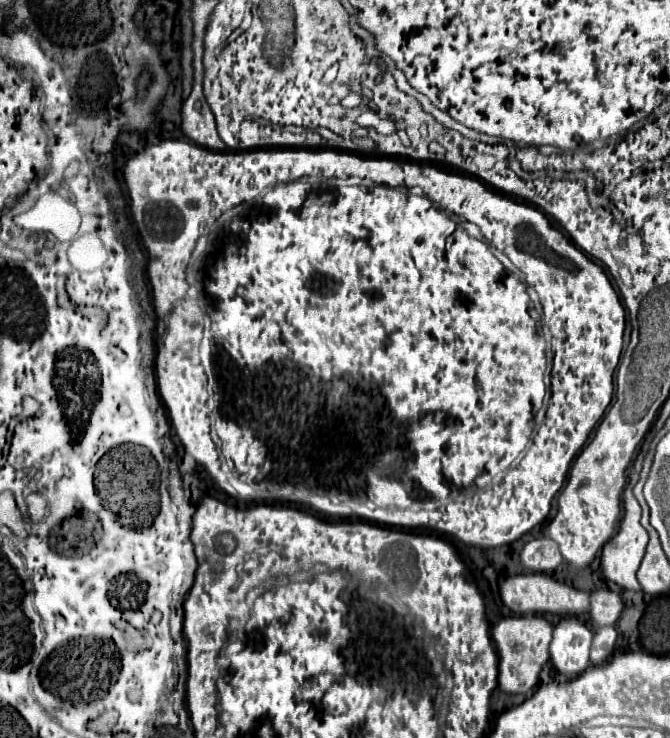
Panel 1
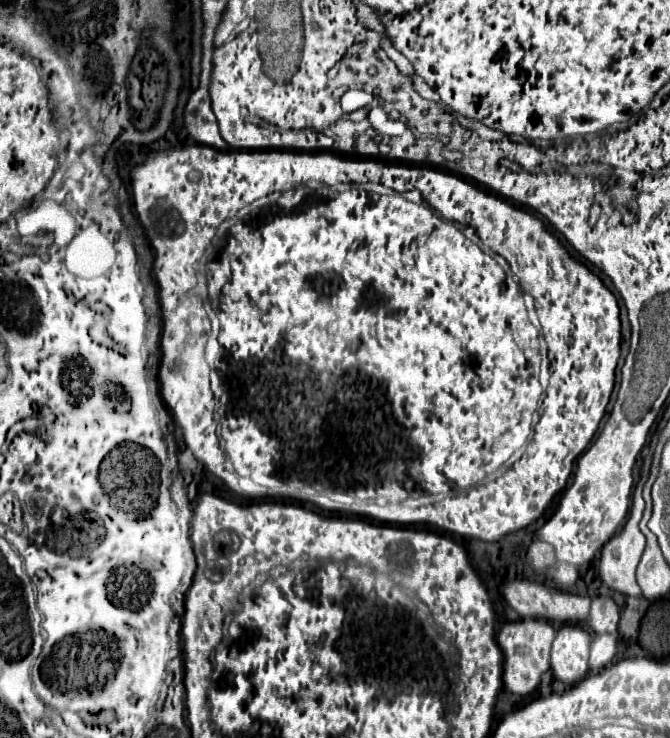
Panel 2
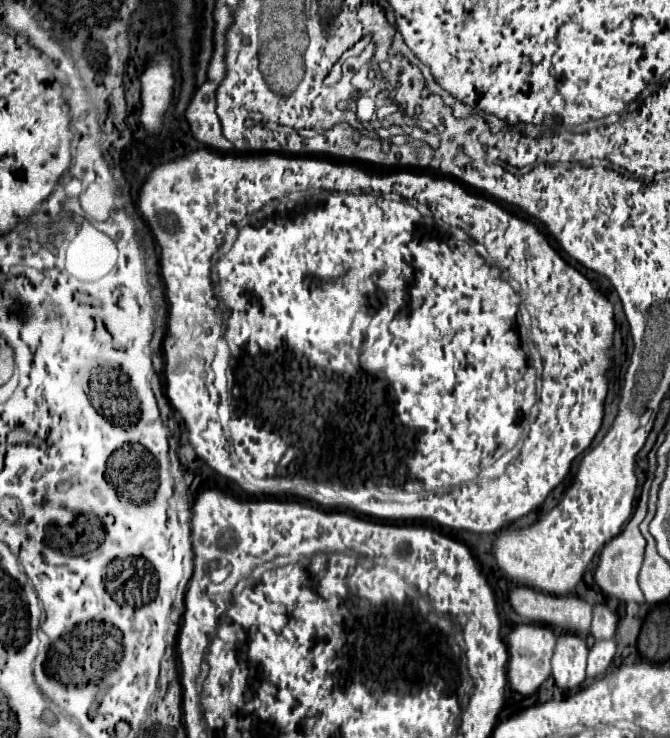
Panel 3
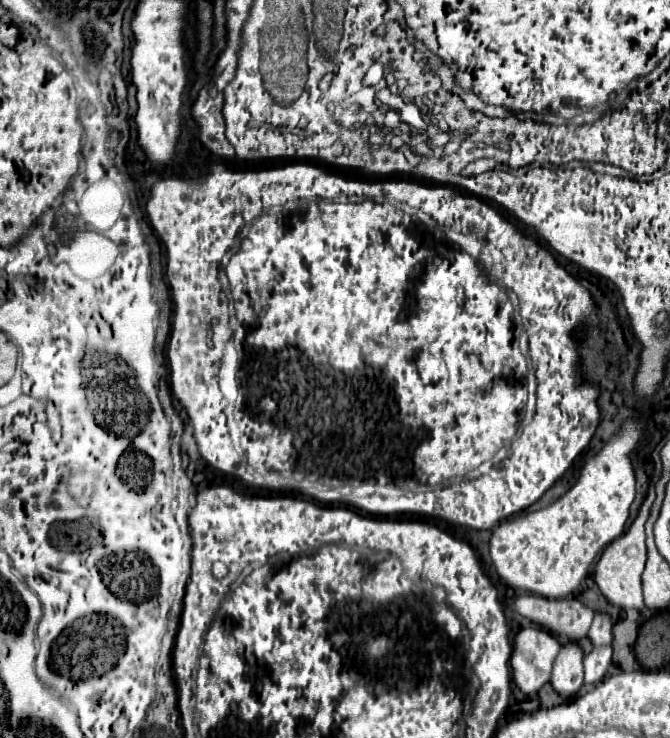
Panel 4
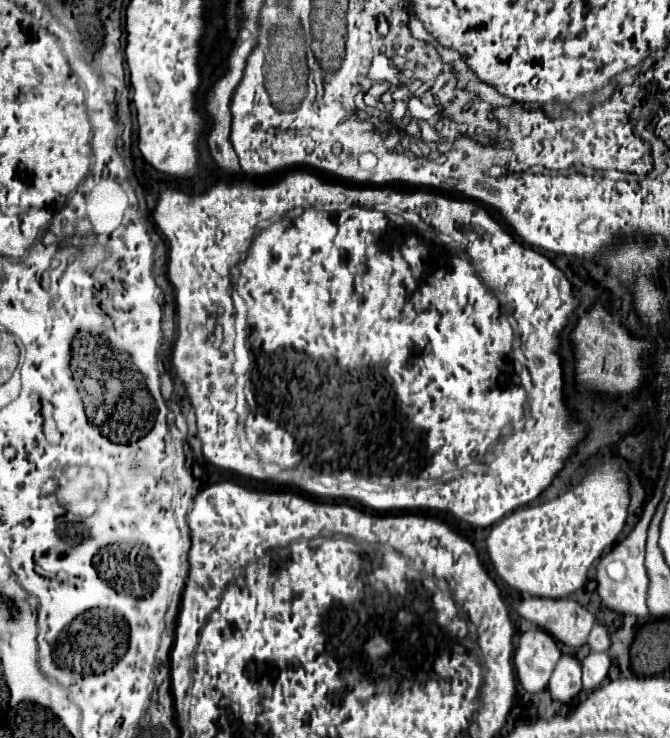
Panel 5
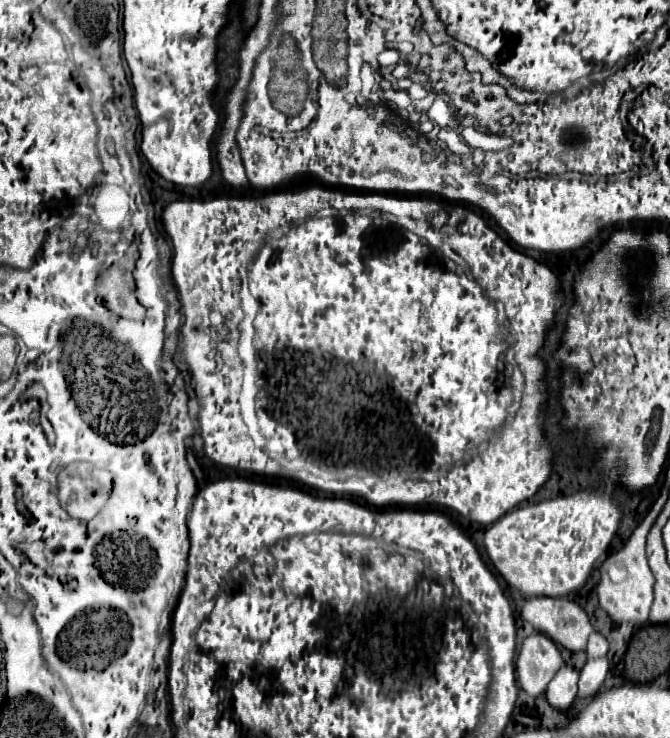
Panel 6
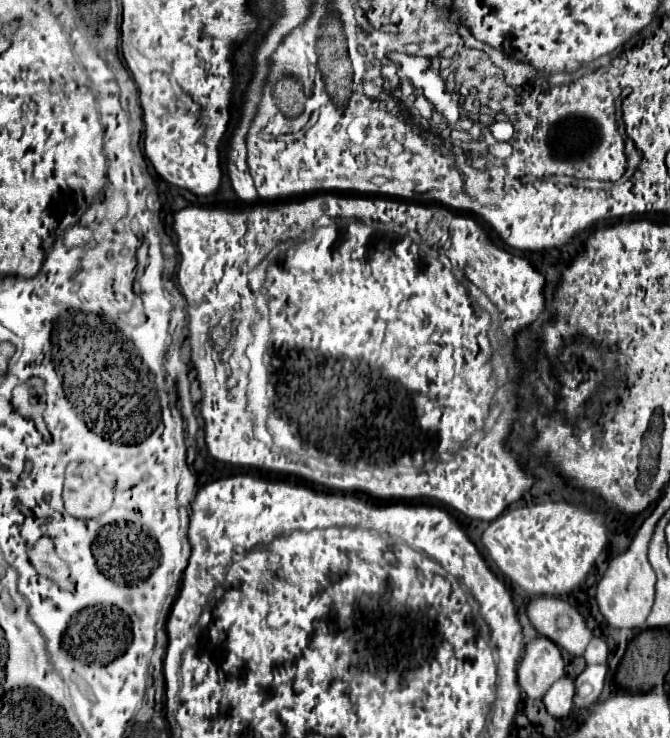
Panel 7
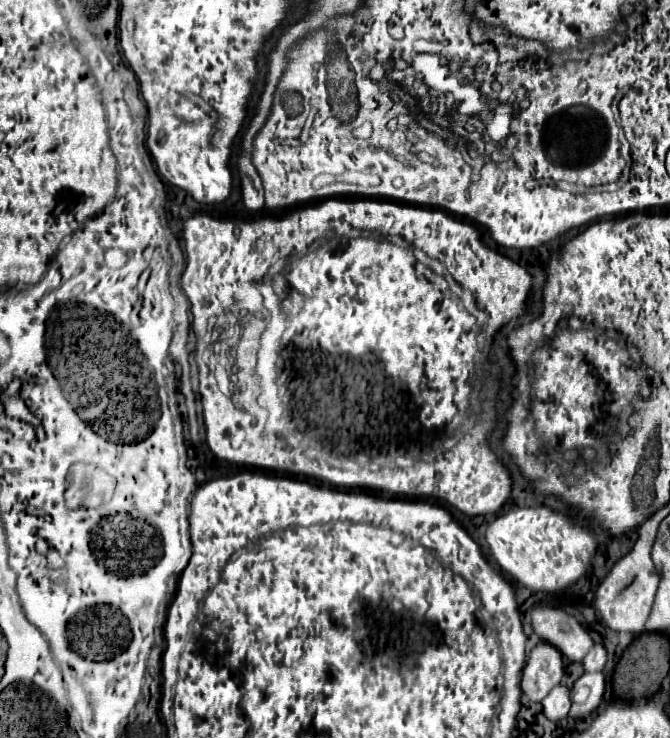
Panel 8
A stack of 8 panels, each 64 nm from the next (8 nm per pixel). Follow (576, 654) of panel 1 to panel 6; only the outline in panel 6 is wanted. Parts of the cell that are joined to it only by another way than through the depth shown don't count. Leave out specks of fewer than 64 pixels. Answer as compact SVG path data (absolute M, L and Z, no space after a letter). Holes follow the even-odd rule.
M562 664L546 690L546 698L554 708L568 708L574 702L578 694L578 676L580 674L574 666Z

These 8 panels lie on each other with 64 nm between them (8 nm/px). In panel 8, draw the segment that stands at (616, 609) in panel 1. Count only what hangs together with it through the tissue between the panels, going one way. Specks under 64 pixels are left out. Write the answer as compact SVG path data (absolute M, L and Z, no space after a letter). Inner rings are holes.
M594 644L584 658L584 668L586 670L602 670L604 664L606 664L606 648L602 644Z

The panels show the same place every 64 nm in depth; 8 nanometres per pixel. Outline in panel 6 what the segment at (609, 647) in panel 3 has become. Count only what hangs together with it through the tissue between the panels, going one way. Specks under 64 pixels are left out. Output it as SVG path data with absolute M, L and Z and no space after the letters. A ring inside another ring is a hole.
M590 658L580 672L578 696L594 696L600 690L606 674L608 674L608 660L606 658Z

